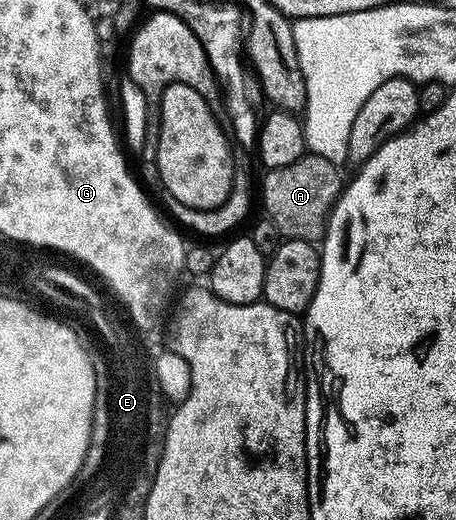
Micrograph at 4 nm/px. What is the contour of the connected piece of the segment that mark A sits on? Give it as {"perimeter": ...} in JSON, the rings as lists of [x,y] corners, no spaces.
{"perimeter":[[[308,152],[289,167],[268,169],[263,177],[263,209],[266,220],[272,221],[277,231],[292,241],[318,242],[327,231],[331,208],[344,188],[344,178],[339,178],[340,166]]]}

